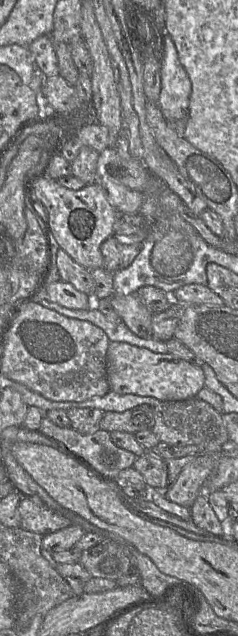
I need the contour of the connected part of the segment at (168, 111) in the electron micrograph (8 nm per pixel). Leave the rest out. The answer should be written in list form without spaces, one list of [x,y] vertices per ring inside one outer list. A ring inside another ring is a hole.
[[[168,34],[164,35],[164,42],[158,105],[166,120],[174,122],[188,117],[192,83]]]

